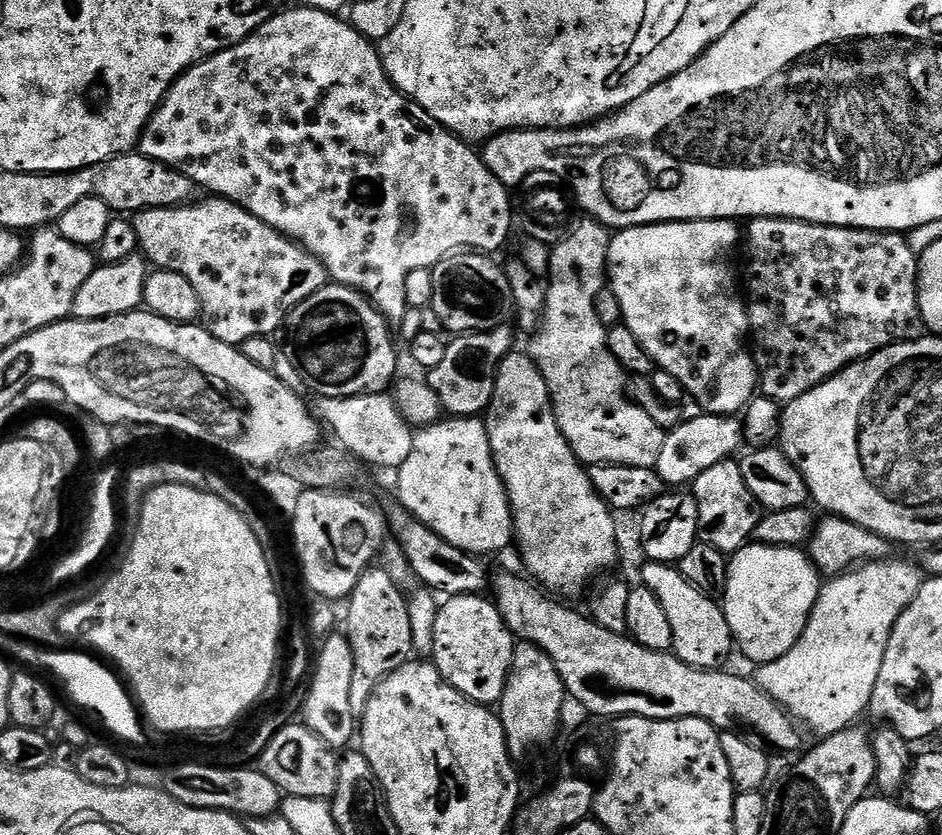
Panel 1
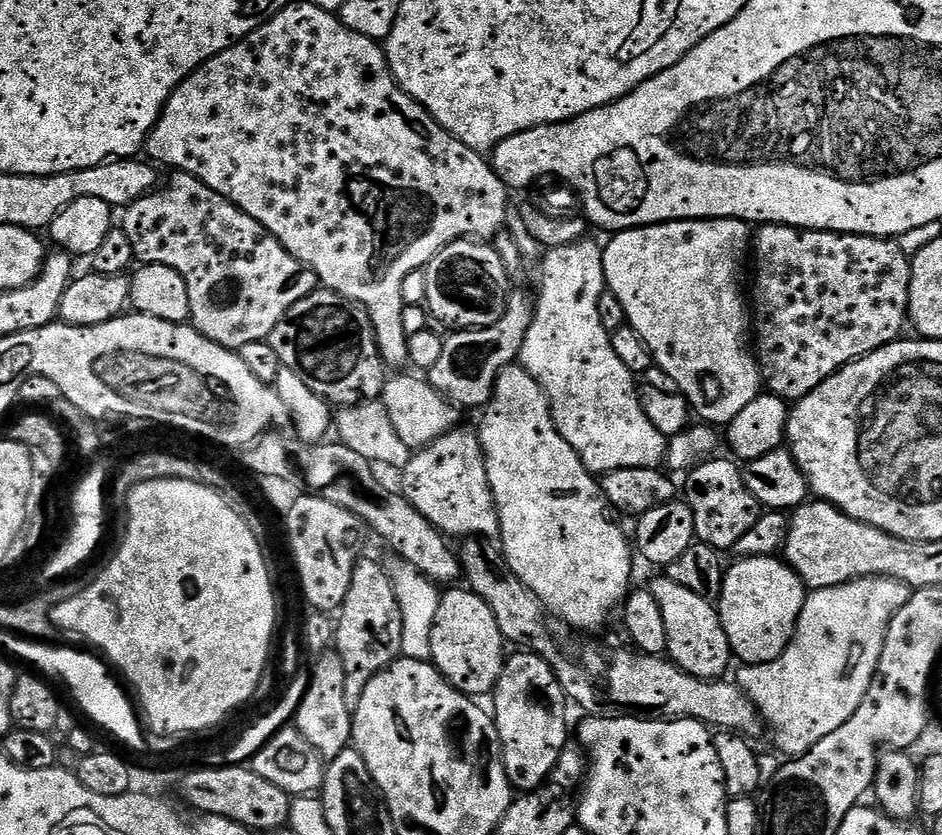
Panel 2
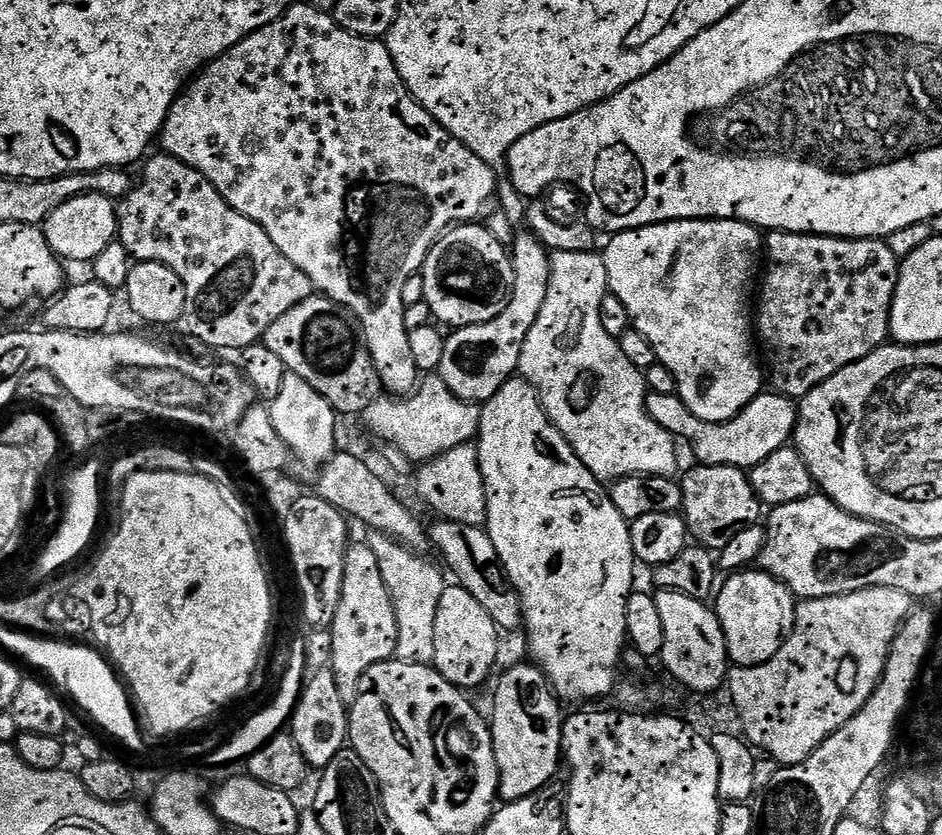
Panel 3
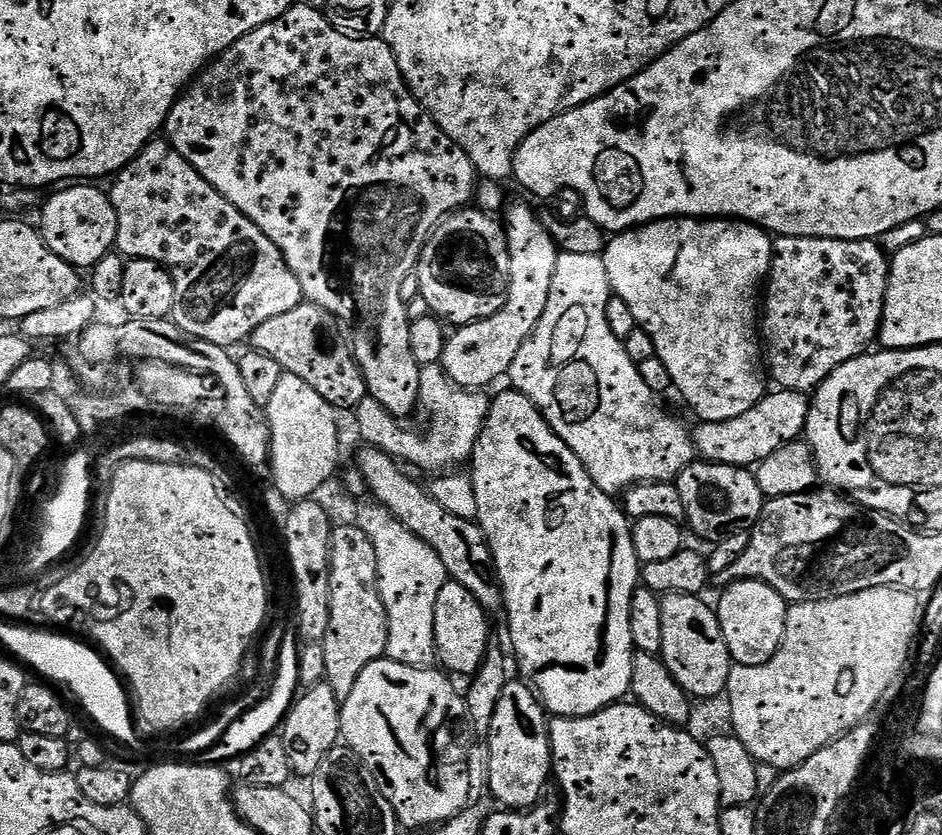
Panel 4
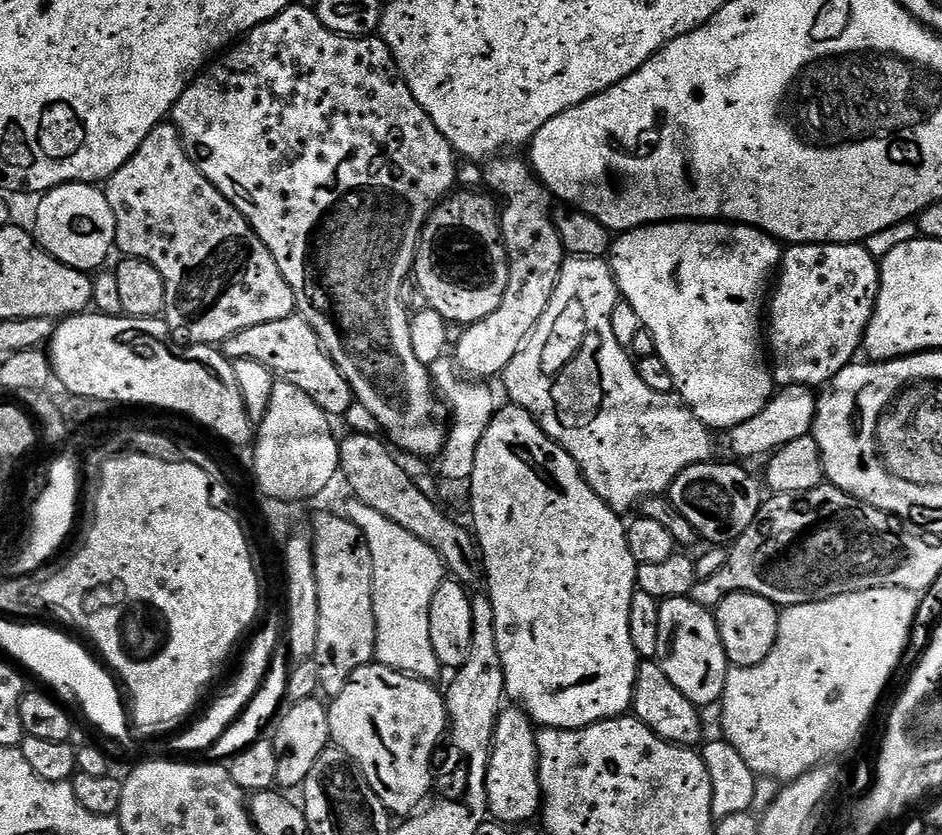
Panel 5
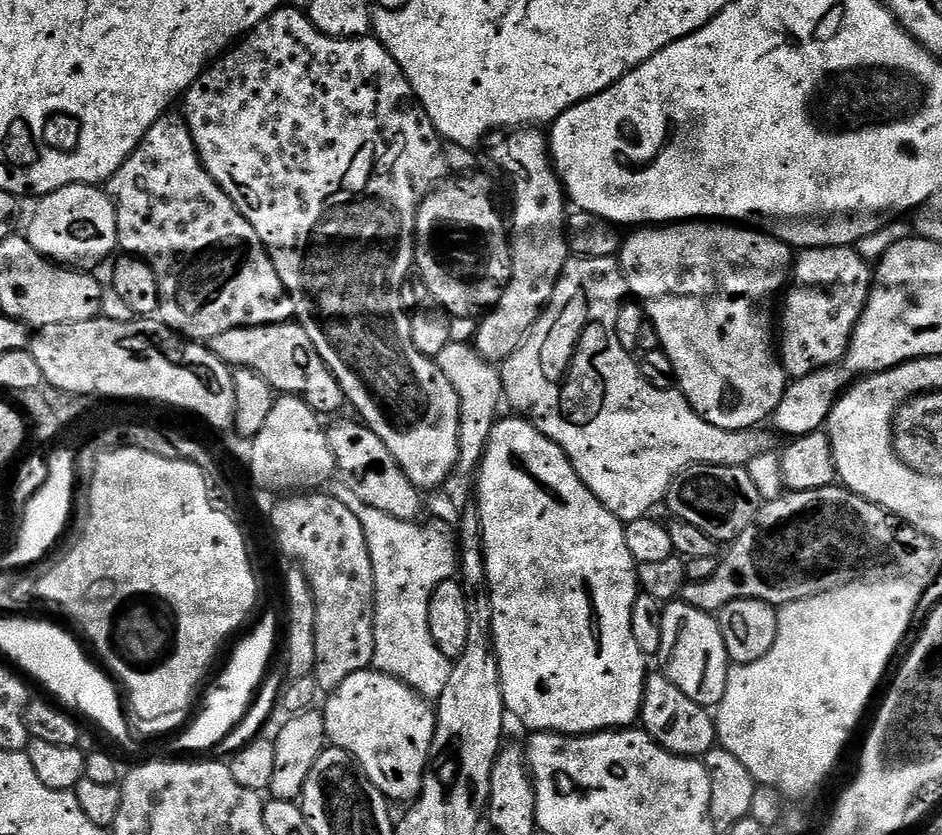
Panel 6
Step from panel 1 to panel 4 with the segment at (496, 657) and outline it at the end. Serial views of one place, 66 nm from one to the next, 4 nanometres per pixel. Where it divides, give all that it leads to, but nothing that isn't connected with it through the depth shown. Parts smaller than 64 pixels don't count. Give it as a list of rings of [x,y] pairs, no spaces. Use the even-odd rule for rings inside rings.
[[[449,579],[438,594],[438,602],[434,605],[434,638],[436,639],[436,655],[439,663],[449,673],[457,672],[460,676],[471,678],[482,666],[485,654],[488,653],[490,637],[488,637],[489,613],[457,580]]]

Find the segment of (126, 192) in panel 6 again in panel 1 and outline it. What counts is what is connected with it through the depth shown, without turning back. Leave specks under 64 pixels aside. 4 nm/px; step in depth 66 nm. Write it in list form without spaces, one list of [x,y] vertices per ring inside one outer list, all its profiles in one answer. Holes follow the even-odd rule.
[[[223,198],[197,199],[180,205],[179,208],[148,208],[137,212],[134,223],[138,230],[140,252],[146,257],[153,269],[182,274],[194,286],[198,294],[203,327],[214,338],[239,346],[255,336],[271,337],[285,327],[288,315],[304,304],[325,284],[330,277],[324,263],[310,254],[301,244],[289,236],[274,230],[242,205]]]

